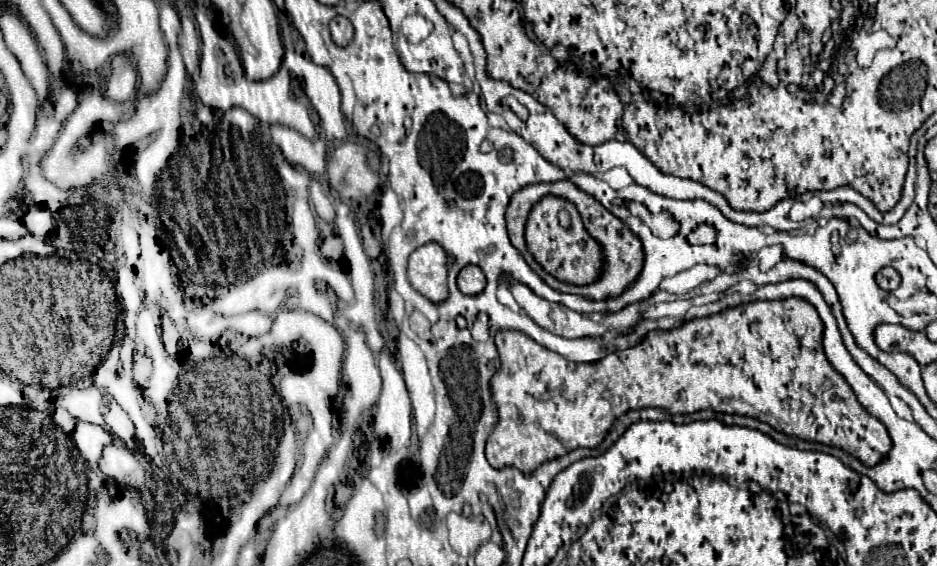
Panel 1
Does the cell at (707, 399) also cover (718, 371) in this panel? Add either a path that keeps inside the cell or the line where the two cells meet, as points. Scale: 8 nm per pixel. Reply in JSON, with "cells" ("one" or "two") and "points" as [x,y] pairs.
{"cells":"one","points":[[703,391]]}

